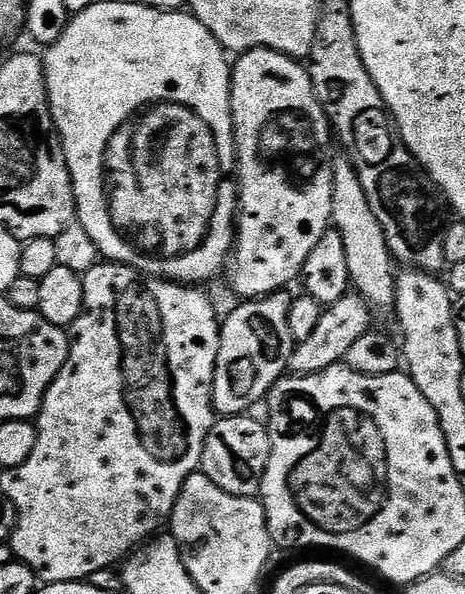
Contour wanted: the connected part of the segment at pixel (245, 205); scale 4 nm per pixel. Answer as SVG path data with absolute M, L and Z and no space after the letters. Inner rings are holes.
M258 48L257 50L248 50L245 54L239 55L235 59L234 65L231 67L232 71L232 124L236 132L236 150L238 153L238 229L236 232L236 241L234 243L234 253L230 258L230 274L232 270L232 286L236 289L237 299L240 300L255 300L258 298L264 298L268 294L279 294L292 281L299 279L304 273L304 265L306 260L310 260L310 252L314 252L315 246L318 244L318 240L322 240L322 236L332 226L332 205L334 204L334 168L336 162L334 157L332 158L332 138L334 142L334 131L329 123L328 114L322 108L322 104L316 98L314 92L314 84L312 83L312 77L308 75L307 69L297 59L286 56L282 52L277 50L267 50L266 48Z

